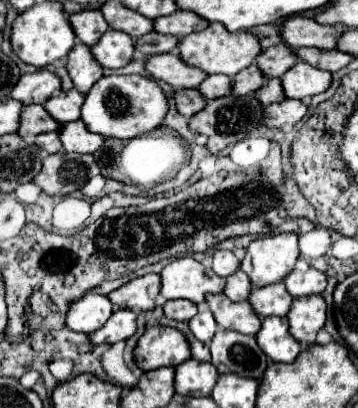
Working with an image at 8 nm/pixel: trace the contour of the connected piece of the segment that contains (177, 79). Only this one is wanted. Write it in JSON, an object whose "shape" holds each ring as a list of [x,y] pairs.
{"shape":[[[176,52],[150,56],[144,68],[154,80],[164,80],[172,88],[196,88],[206,76],[200,70],[186,66]]]}

